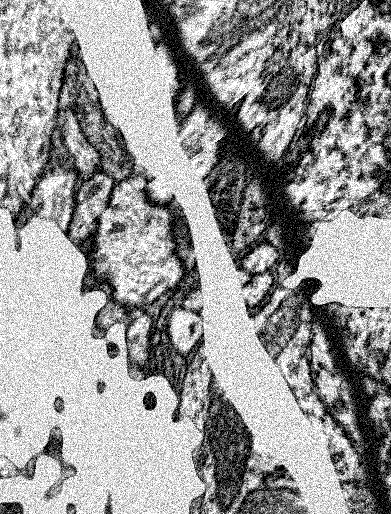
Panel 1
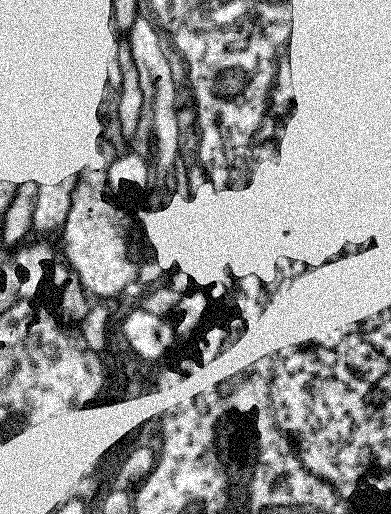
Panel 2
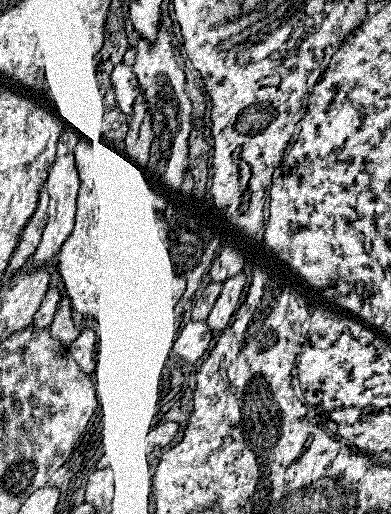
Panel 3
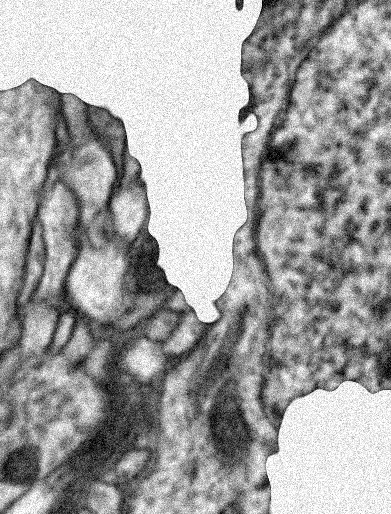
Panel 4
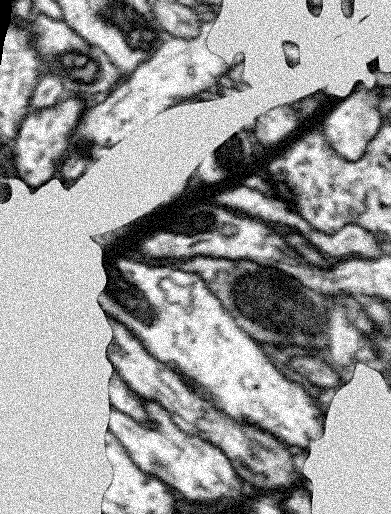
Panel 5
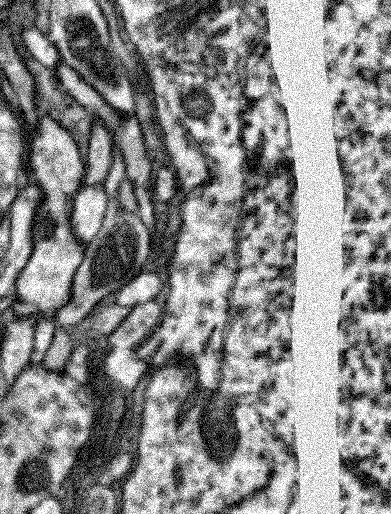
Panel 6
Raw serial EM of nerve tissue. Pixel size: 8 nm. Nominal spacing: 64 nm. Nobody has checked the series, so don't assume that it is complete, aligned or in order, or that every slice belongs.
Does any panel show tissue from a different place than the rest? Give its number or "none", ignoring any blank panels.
5

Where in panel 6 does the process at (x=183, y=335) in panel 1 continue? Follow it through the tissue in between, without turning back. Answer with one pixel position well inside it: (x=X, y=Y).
(x=125, y=365)

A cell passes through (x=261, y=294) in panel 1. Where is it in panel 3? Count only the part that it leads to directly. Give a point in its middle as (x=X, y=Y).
(x=224, y=306)

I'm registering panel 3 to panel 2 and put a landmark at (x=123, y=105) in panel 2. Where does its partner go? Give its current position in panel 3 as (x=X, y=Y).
(x=131, y=143)

